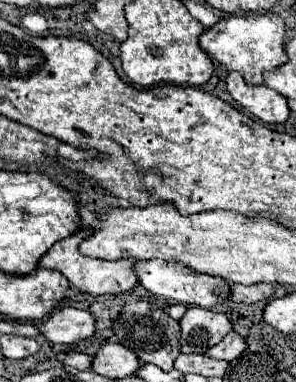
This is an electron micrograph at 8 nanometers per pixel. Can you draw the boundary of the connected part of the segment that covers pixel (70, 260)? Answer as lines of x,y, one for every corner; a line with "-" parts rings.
78,231
70,237
66,237
64,241
58,241
40,261
40,267
46,269
56,269
62,275
66,275
66,279
70,281
70,287
76,287
84,293
90,295
118,295
118,293
126,293
130,291
136,283
138,277
134,273
134,259
120,259
120,261
104,261
104,259
92,259
80,253
78,245
80,241
84,241
84,231

